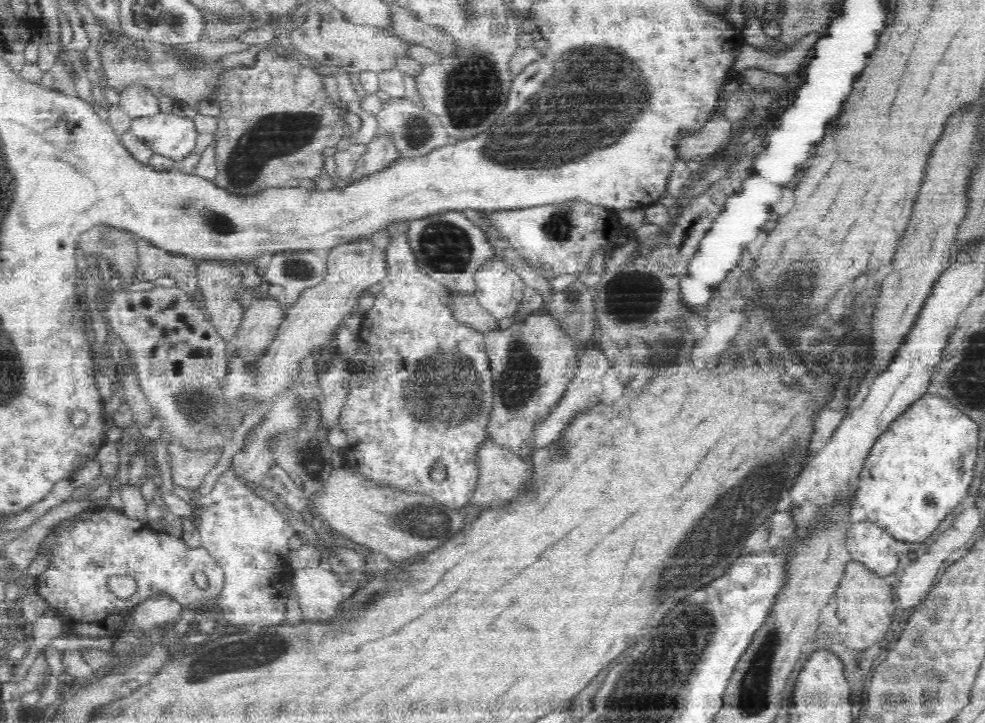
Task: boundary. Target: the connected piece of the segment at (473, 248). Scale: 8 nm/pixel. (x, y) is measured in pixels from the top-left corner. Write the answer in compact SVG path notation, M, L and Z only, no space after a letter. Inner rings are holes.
M449 211L420 220L410 220L407 236L408 246L421 273L442 282L451 292L474 295L475 274L499 260L485 230L476 226L462 211Z

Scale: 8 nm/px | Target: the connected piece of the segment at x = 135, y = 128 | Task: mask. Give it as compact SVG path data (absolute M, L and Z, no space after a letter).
M162 112L148 118L132 119L129 131L156 156L180 162L196 144L194 122Z

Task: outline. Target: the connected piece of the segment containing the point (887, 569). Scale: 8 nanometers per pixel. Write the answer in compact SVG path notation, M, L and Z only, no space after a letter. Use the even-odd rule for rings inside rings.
M868 521L849 526L845 545L853 561L866 565L874 574L886 576L898 568L898 539Z

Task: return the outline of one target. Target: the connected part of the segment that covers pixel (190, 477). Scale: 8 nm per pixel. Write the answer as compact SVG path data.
M176 442L167 444L167 456L169 456L173 486L187 490L197 489L204 476L218 462L215 453L188 452Z

